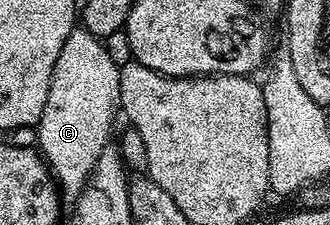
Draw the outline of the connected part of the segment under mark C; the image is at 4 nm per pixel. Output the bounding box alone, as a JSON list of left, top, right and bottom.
[38,27,120,198]

